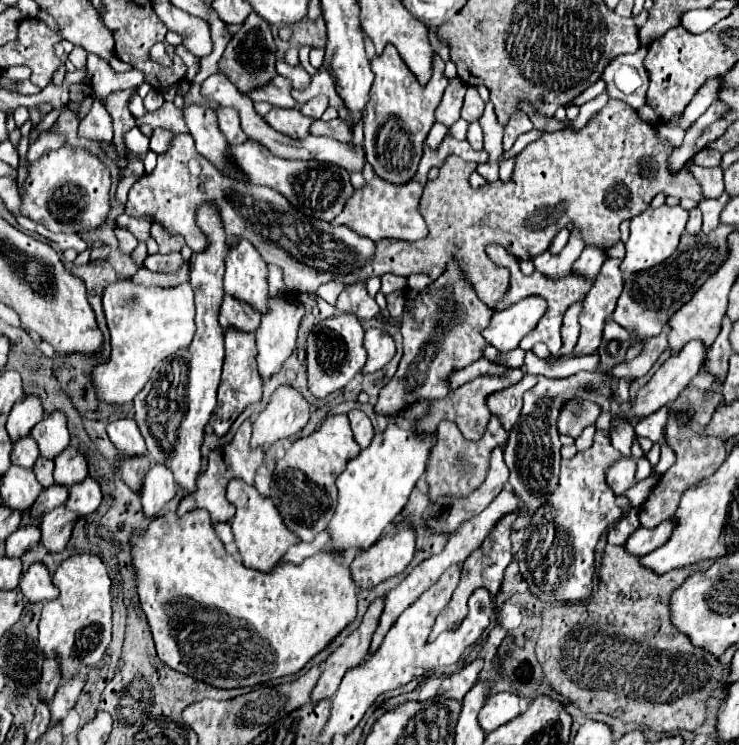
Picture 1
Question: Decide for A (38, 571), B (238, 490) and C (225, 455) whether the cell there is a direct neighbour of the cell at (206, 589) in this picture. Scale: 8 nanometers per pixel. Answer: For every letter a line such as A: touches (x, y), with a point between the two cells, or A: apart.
A: apart
B: touches (256, 569)
C: touches (207, 512)

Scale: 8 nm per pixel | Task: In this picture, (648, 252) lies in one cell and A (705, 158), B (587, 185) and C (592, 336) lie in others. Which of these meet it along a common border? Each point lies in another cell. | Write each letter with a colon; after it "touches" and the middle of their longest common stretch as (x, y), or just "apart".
A: apart
B: touches (641, 213)
C: touches (620, 268)

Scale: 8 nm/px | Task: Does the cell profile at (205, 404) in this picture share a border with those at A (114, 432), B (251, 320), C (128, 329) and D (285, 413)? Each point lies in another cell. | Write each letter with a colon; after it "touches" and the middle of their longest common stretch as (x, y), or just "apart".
A: touches (141, 434)
B: touches (218, 313)
C: touches (176, 350)
D: apart

